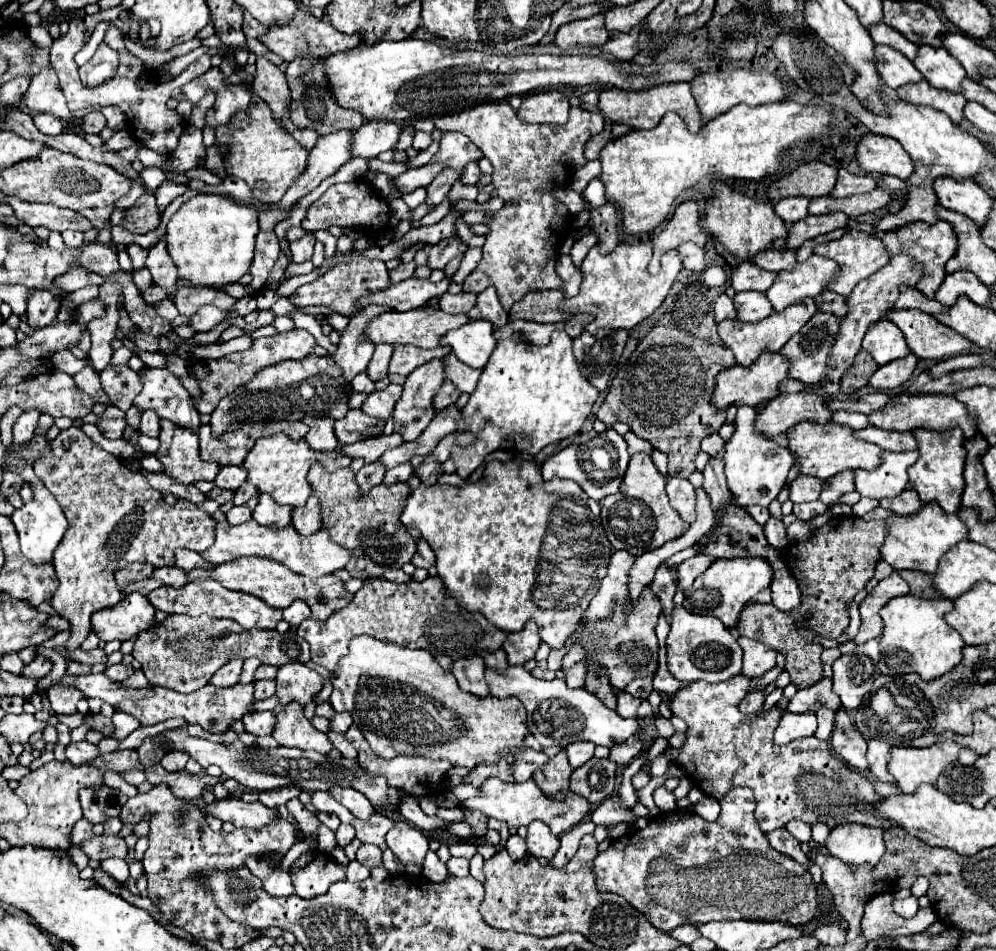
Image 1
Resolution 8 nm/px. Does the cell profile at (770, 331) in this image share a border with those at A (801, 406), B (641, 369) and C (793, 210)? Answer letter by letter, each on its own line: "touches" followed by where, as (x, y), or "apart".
A: apart
B: touches (731, 352)
C: apart

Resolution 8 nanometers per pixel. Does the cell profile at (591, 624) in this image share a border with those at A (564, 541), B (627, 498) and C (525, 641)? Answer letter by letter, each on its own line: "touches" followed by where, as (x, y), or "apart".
A: touches (591, 599)
B: touches (625, 550)
C: apart

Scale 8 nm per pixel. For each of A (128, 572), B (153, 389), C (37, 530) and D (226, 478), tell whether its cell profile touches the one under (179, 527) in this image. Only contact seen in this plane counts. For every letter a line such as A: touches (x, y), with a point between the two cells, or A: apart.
A: touches (129, 563)
B: apart
C: touches (59, 506)
D: apart

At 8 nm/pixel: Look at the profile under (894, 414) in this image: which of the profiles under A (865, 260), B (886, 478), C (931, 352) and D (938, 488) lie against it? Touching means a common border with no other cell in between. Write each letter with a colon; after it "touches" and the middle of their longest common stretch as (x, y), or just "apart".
A: apart
B: apart
C: apart
D: touches (941, 432)

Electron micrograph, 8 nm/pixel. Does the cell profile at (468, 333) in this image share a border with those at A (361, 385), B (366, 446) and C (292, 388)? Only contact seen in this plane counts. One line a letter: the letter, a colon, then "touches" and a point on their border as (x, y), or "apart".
A: apart
B: apart
C: apart

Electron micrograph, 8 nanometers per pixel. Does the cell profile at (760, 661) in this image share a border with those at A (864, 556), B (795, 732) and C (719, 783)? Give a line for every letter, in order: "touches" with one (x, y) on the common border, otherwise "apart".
A: touches (761, 642)
B: apart
C: touches (745, 676)

